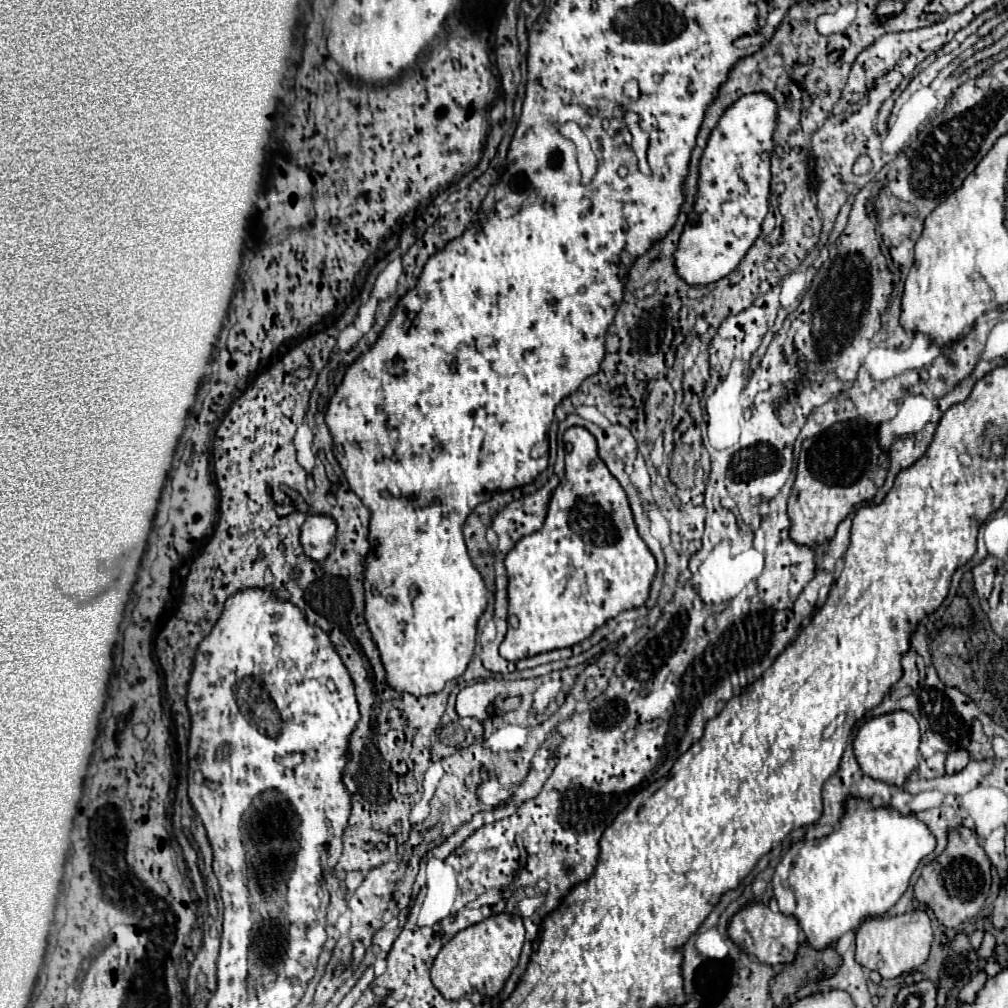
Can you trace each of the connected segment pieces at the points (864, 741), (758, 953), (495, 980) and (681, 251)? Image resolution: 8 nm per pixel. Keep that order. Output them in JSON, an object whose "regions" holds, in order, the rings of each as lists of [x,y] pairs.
{"regions":[[[[893,711],[863,723],[853,741],[853,753],[863,769],[873,779],[881,779],[893,785],[903,785],[909,773],[917,767],[919,759],[919,725],[911,713]]],[[[759,899],[749,901],[743,909],[739,909],[731,917],[729,927],[727,927],[727,935],[743,953],[755,955],[761,963],[767,963],[767,965],[791,963],[795,959],[795,951],[799,945],[799,941],[797,941],[797,937],[799,937],[797,919],[793,915],[773,913],[769,909],[769,905],[761,903]]],[[[497,913],[481,923],[459,931],[437,953],[431,967],[431,981],[445,999],[461,999],[467,995],[497,995],[519,961],[525,943],[525,927],[519,915]]],[[[751,93],[735,101],[717,121],[715,129],[707,139],[707,147],[699,161],[699,183],[691,221],[685,225],[685,231],[679,237],[675,249],[675,271],[687,285],[709,285],[729,275],[739,261],[745,257],[747,249],[755,243],[761,233],[761,223],[767,215],[767,197],[769,197],[769,157],[773,151],[773,131],[775,131],[777,105],[763,93]]]]}

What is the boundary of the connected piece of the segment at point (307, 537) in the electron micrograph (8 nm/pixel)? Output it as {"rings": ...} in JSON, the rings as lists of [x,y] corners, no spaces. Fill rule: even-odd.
{"rings":[[[309,515],[301,527],[303,553],[313,561],[325,561],[333,537],[335,537],[335,521],[331,517]]]}

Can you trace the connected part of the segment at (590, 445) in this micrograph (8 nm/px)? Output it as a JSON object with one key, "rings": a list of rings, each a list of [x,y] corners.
{"rings":[[[571,427],[571,429],[565,431],[563,443],[565,443],[565,477],[557,485],[557,489],[553,491],[553,495],[549,499],[547,517],[545,517],[543,527],[539,531],[527,535],[527,537],[523,537],[521,541],[517,541],[515,547],[505,557],[505,567],[509,571],[509,629],[507,629],[507,635],[505,635],[505,639],[503,639],[501,647],[499,647],[499,653],[507,661],[519,661],[519,659],[533,657],[533,655],[539,655],[539,653],[545,653],[545,651],[563,649],[563,647],[571,647],[575,643],[581,643],[583,639],[591,637],[591,633],[597,627],[601,627],[607,619],[617,617],[621,611],[627,611],[627,609],[633,609],[633,607],[641,607],[647,601],[647,597],[649,597],[649,587],[651,587],[651,581],[653,581],[655,571],[657,571],[655,557],[651,555],[651,551],[647,549],[647,545],[643,543],[643,539],[637,533],[637,527],[633,523],[633,515],[631,515],[625,491],[621,489],[619,481],[609,473],[609,469],[605,467],[605,463],[597,455],[595,437],[585,427]]]}

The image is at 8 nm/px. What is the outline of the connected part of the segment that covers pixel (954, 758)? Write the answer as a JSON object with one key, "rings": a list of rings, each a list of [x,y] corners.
{"rings":[[[955,749],[953,753],[947,755],[945,771],[947,771],[949,775],[951,775],[951,773],[957,773],[957,771],[961,771],[967,763],[969,763],[969,751],[967,751],[967,749]]]}

